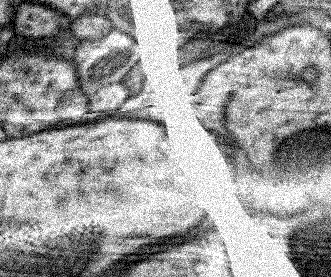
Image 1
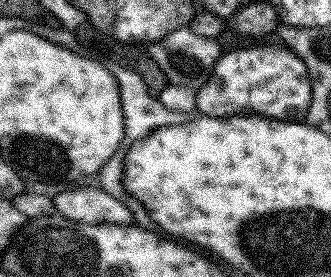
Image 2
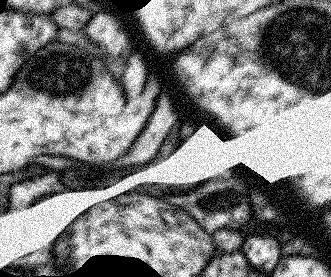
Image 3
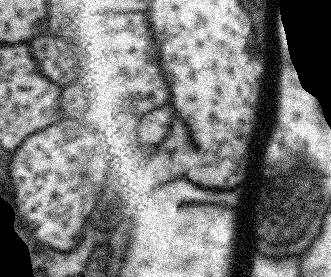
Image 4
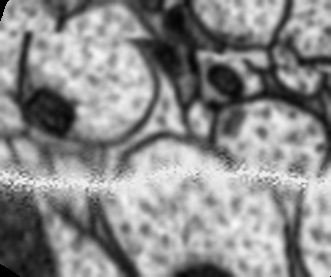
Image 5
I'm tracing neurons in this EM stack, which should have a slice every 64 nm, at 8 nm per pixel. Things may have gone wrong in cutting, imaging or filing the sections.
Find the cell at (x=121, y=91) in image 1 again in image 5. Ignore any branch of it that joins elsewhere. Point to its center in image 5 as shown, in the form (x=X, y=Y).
(x=200, y=120)

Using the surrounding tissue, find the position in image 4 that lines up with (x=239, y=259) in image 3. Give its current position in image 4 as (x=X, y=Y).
(x=51, y=87)

